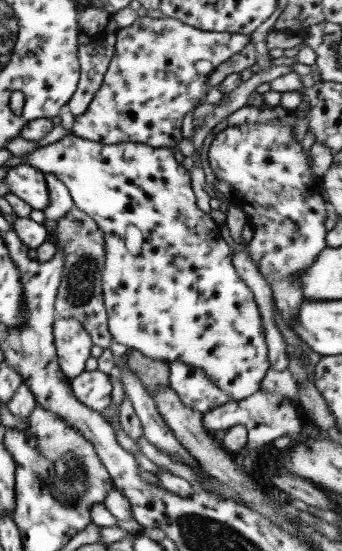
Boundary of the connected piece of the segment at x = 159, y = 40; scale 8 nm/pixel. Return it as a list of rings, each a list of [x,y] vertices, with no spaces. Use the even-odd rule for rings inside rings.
[[[138,17],[133,25],[117,32],[115,53],[110,59],[103,82],[94,94],[89,108],[82,115],[75,116],[73,134],[103,144],[134,142],[155,148],[178,146],[183,138],[182,119],[195,109],[195,101],[196,105],[212,103],[215,106],[222,101],[223,93],[217,86],[207,85],[210,69],[224,64],[229,57],[240,53],[249,41],[249,35],[202,31],[200,28],[181,23],[178,19]]]

